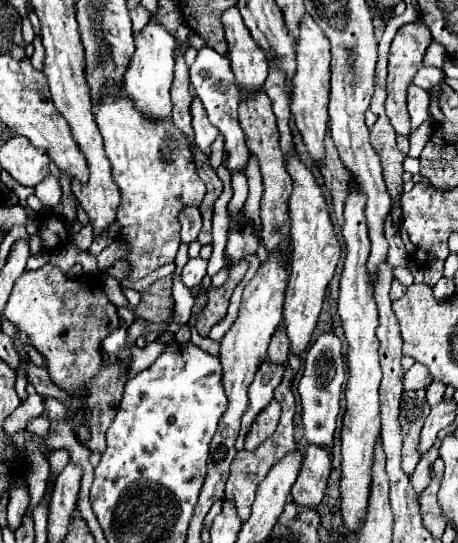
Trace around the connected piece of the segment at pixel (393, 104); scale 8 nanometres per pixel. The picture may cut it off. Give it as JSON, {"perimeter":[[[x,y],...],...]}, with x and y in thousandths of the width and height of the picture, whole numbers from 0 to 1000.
{"perimeter":[[[913,33],[908,41],[895,41],[895,44],[882,44],[856,85],[852,85],[852,114],[847,114],[847,184],[843,184],[843,210],[860,232],[860,239],[869,247],[882,247],[891,250],[895,247],[895,214],[891,214],[891,203],[886,203],[886,162],[895,158],[904,136],[913,133],[913,125],[921,125],[921,110],[926,110],[926,96],[930,88],[939,85],[943,77],[943,66],[939,66],[939,55],[926,48],[926,41]]]}

